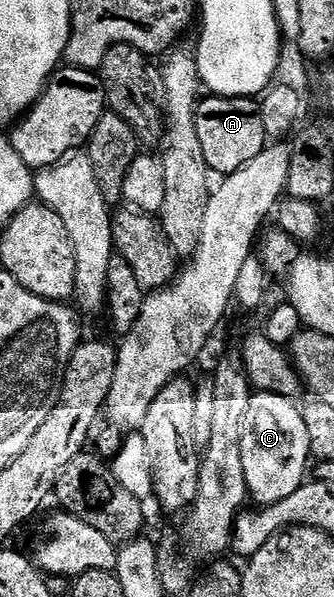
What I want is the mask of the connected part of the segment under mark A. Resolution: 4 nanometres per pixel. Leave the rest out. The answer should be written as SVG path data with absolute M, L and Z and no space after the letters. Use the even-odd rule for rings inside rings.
M209 95L198 100L193 110L193 130L199 139L199 147L203 151L203 159L210 170L220 175L228 175L239 171L255 155L265 149L267 136L263 121L258 113L258 102L248 97L219 97Z

